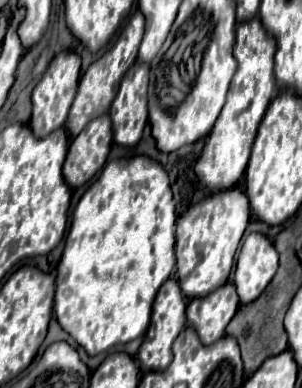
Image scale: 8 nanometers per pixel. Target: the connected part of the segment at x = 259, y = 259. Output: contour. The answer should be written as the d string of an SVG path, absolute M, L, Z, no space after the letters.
M250 233L236 261L234 283L242 303L254 301L270 283L278 269L278 251L262 233Z

